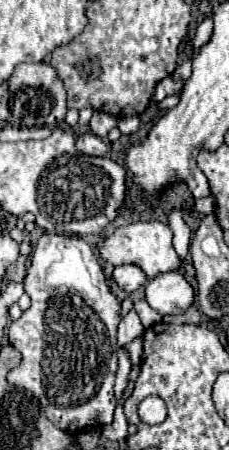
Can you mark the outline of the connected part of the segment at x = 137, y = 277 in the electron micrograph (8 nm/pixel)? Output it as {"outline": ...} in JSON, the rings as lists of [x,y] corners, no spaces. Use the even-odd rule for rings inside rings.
{"outline":[[[119,265],[113,271],[113,279],[125,293],[133,293],[135,289],[143,287],[147,283],[147,275],[137,265]]]}

